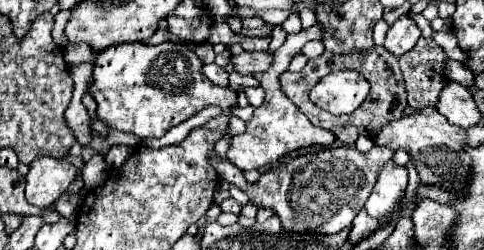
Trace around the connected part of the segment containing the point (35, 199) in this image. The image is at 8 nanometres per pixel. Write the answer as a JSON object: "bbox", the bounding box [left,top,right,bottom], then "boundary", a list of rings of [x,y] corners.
{"bbox":[26,156,78,208],"boundary":[[[50,156],[38,158],[36,162],[30,164],[30,172],[26,174],[26,200],[40,208],[50,206],[68,190],[70,182],[76,178],[76,172],[78,172],[76,166],[72,166],[66,160],[58,160],[58,158],[50,158]]]}

